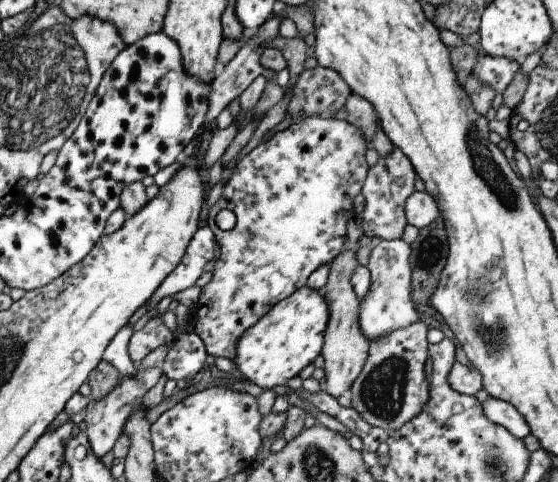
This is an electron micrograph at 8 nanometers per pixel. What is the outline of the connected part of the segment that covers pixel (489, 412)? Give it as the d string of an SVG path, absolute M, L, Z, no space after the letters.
M489 397L481 403L481 406L484 416L490 422L506 428L514 438L523 439L526 435L531 434L528 424L518 414L516 408L512 407L512 404Z

